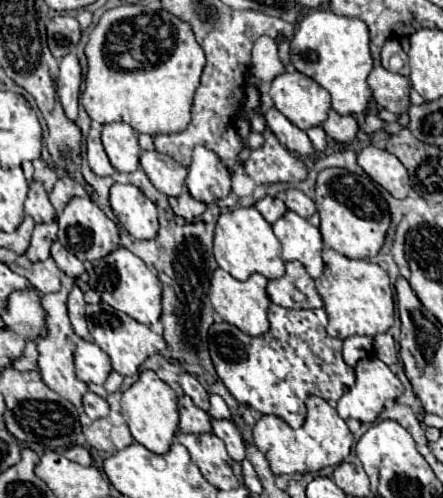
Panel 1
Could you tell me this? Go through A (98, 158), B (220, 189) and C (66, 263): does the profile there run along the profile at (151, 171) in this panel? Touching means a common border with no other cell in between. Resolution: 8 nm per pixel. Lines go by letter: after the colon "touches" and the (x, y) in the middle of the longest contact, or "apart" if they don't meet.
A: apart
B: touches (185, 178)
C: apart

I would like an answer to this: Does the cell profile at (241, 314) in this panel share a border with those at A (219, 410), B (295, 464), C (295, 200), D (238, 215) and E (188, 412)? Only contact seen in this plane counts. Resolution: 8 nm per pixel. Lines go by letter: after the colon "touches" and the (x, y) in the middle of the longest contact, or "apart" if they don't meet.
A: apart
B: apart
C: apart
D: touches (240, 279)
E: apart

